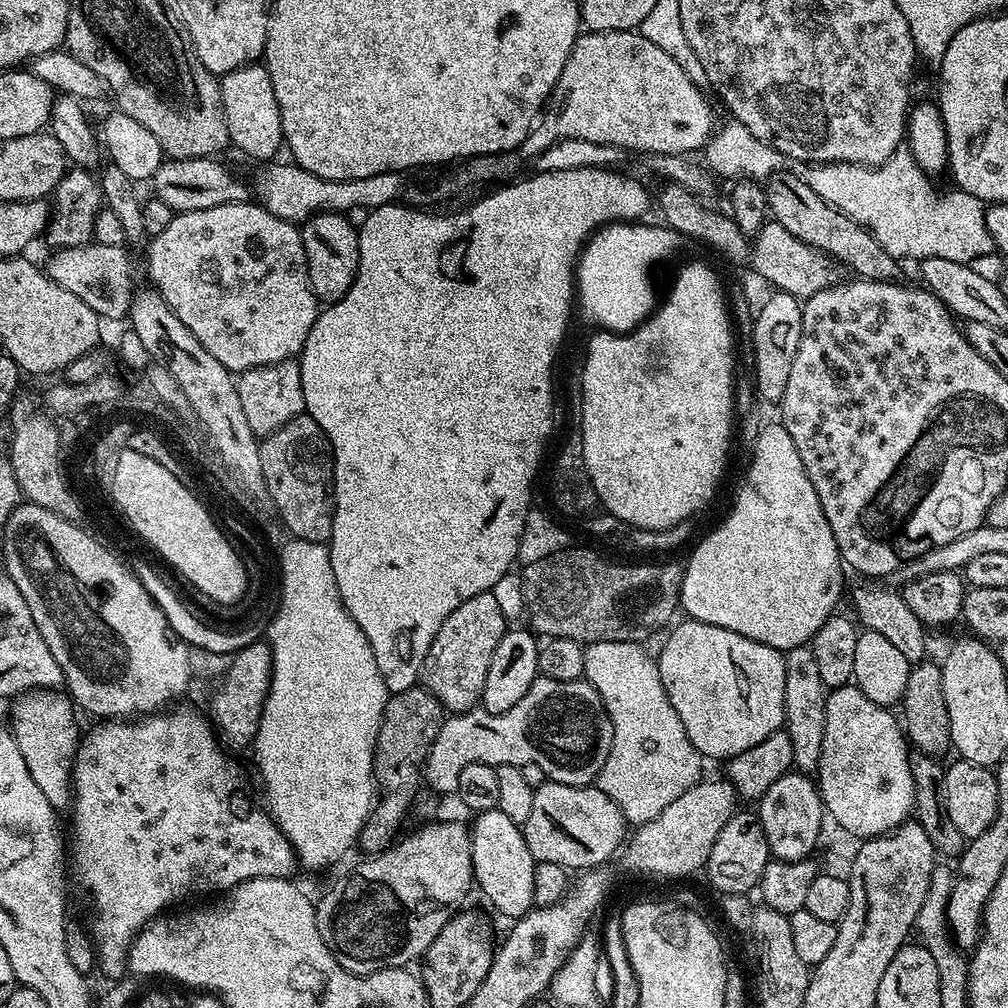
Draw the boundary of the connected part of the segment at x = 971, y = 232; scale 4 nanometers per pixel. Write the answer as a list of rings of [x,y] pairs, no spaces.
[[[907,147],[897,148],[884,164],[814,164],[807,172],[810,190],[864,227],[886,254],[897,258],[909,256],[913,262],[926,258],[947,258],[949,262],[971,264],[974,258],[982,258],[982,254],[996,251],[994,238],[990,238],[990,230],[986,230],[986,208],[981,200],[961,191],[957,191],[956,196],[935,196],[928,185],[929,177],[912,163],[912,153]]]

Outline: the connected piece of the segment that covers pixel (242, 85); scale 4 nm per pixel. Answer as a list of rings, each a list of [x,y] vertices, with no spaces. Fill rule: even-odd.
[[[260,62],[247,64],[244,68],[227,72],[219,77],[219,81],[231,147],[236,147],[242,155],[252,160],[268,162],[279,157],[276,155],[280,148],[282,152],[284,144],[282,114],[278,110],[278,98],[274,98],[274,82],[270,82],[267,68]]]

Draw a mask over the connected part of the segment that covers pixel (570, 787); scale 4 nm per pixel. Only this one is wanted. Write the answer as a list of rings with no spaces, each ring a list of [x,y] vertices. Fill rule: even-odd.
[[[547,779],[544,784],[536,788],[536,793],[534,794],[534,807],[530,810],[530,818],[526,818],[526,822],[522,825],[524,830],[524,837],[526,838],[526,846],[530,846],[530,854],[537,862],[554,862],[558,866],[562,866],[566,870],[573,870],[572,868],[584,868],[580,870],[592,870],[597,866],[596,864],[604,864],[616,851],[620,848],[620,843],[625,843],[626,832],[624,836],[624,828],[626,829],[626,821],[622,810],[618,805],[612,801],[605,794],[599,786],[577,786],[575,784],[560,784],[557,780]]]

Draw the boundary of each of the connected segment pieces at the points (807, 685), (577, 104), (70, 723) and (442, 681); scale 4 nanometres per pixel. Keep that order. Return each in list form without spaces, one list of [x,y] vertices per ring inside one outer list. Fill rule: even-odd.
[[[811,647],[792,648],[784,653],[786,666],[786,694],[784,695],[784,726],[794,746],[792,763],[799,771],[812,774],[820,767],[822,734],[826,726],[826,689],[822,674],[818,674],[818,662]]]
[[[638,30],[585,31],[574,42],[570,58],[566,58],[566,66],[562,66],[556,88],[543,109],[542,119],[528,133],[518,149],[518,155],[531,161],[542,155],[552,144],[568,138],[624,148],[629,154],[644,152],[643,154],[657,156],[679,156],[692,154],[688,152],[699,153],[718,124],[718,119],[712,113],[712,104],[704,95],[705,89],[690,82],[690,78],[686,78],[686,70],[682,70],[682,66],[678,66],[670,54],[665,54],[660,47],[654,46],[654,42],[649,42]]]
[[[34,688],[30,692],[21,692],[11,701],[12,737],[18,742],[18,750],[22,750],[22,758],[26,758],[26,770],[30,770],[30,778],[38,785],[38,790],[46,794],[46,802],[57,810],[67,809],[72,798],[72,761],[76,758],[76,745],[82,735],[81,729],[76,729],[76,716],[72,697],[67,691],[55,688]]]
[[[492,591],[462,602],[462,606],[458,606],[458,610],[454,610],[454,614],[442,622],[442,630],[438,630],[426,654],[420,671],[423,687],[434,694],[434,698],[438,698],[438,702],[449,713],[466,712],[469,708],[477,707],[481,703],[491,655],[505,631],[506,621]]]

